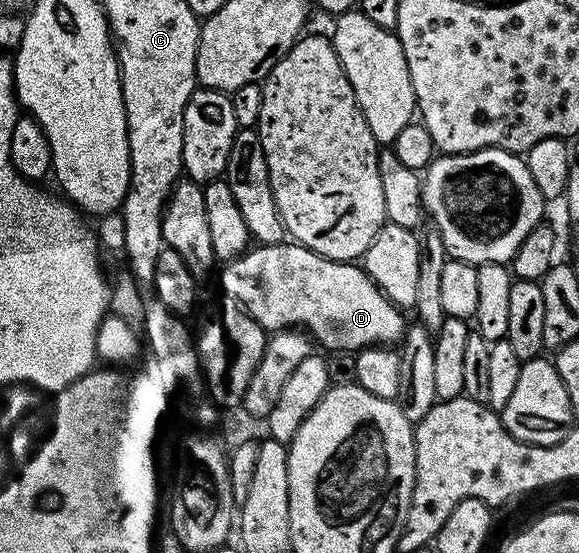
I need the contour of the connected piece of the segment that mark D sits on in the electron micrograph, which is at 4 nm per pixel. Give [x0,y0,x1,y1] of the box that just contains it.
[222,242,408,354]

